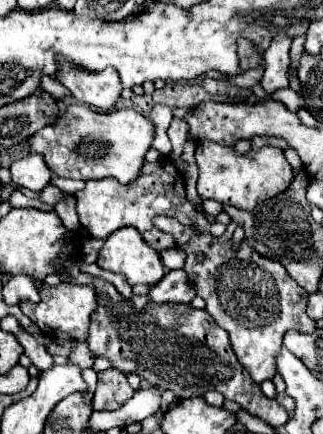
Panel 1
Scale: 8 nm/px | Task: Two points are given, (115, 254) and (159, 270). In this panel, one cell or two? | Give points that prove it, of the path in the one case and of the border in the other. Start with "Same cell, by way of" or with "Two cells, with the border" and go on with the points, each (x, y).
Same cell, by way of (118, 254), (145, 268)

